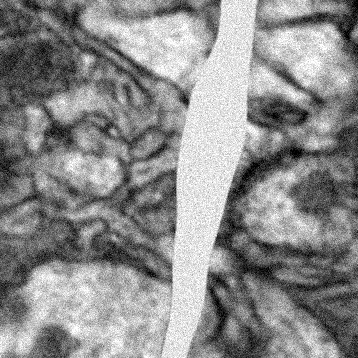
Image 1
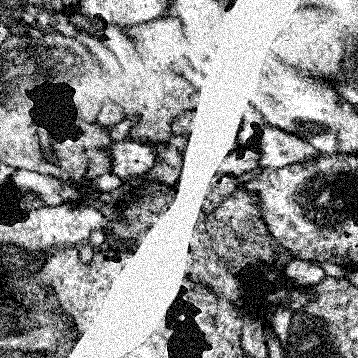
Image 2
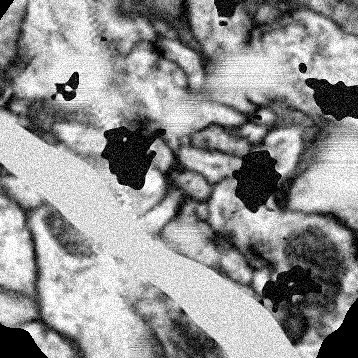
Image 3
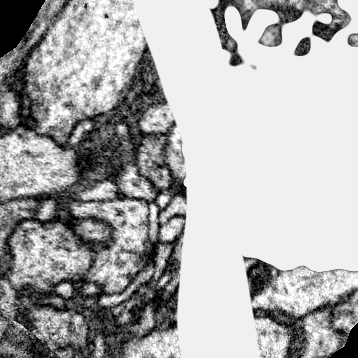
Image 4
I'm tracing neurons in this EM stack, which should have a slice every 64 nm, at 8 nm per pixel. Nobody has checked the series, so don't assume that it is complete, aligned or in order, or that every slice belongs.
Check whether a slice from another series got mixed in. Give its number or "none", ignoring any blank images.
none

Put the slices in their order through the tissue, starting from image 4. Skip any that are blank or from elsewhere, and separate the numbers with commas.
4, 3, 1, 2

